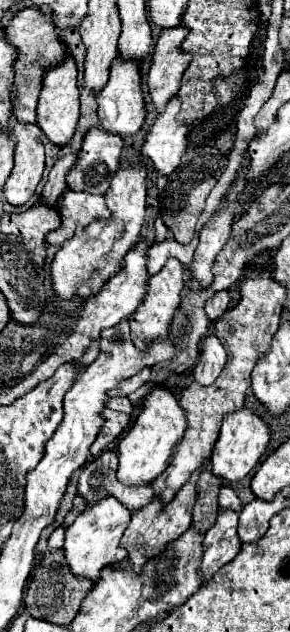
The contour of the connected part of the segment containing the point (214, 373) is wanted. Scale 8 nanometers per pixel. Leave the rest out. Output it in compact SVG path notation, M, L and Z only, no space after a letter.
M208 336L202 340L202 354L200 360L194 368L194 378L200 386L212 386L218 378L218 374L222 372L226 364L226 350L224 346L218 342L216 336Z

